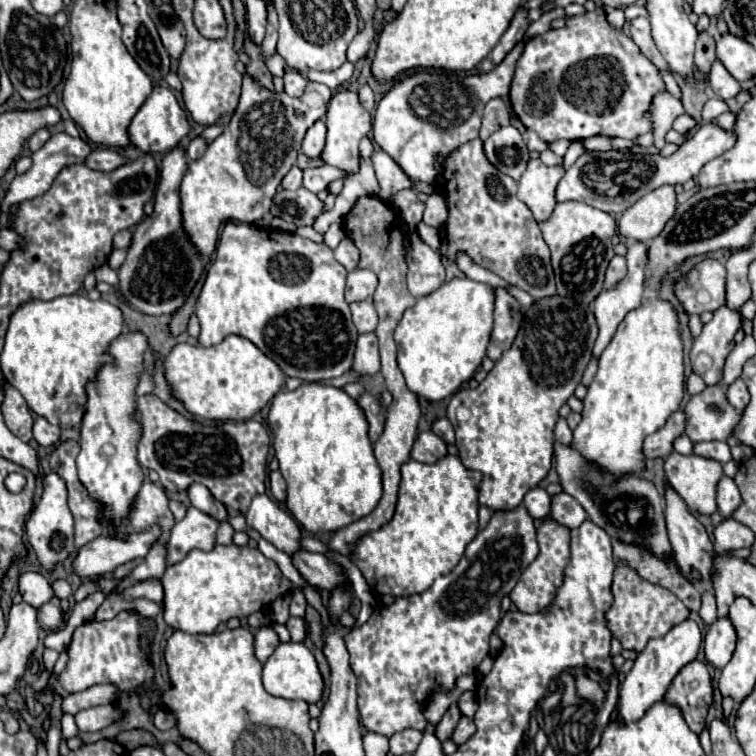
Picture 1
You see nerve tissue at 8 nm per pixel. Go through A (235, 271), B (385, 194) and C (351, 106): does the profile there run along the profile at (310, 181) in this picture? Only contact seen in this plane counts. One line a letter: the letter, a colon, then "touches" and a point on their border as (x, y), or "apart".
A: apart
B: apart
C: touches (336, 167)

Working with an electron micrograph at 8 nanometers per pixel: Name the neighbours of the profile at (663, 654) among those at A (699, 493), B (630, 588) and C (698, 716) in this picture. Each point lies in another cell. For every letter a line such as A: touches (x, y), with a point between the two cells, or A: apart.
A: apart
B: touches (663, 635)
C: touches (675, 675)

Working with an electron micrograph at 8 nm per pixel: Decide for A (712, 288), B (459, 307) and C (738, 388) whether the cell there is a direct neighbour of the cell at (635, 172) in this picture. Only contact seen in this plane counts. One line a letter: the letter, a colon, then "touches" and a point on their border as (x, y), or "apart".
A: apart
B: apart
C: apart

